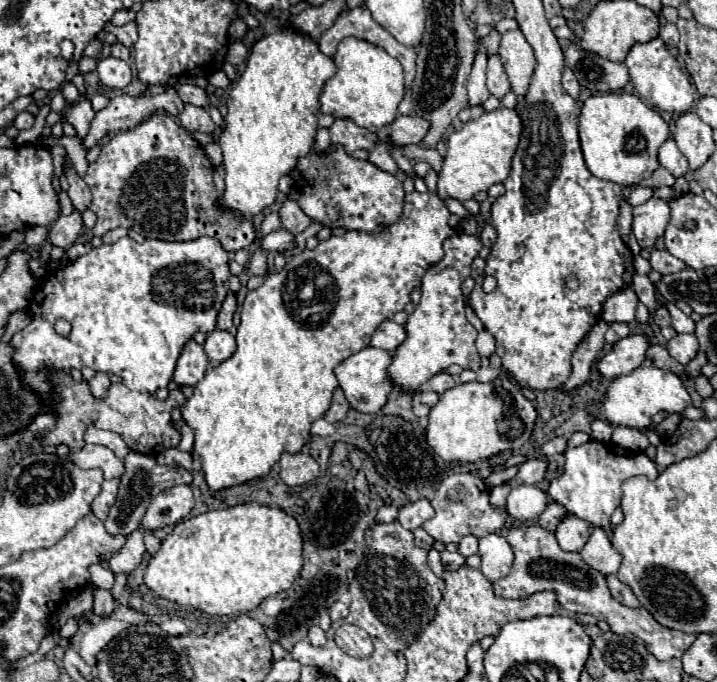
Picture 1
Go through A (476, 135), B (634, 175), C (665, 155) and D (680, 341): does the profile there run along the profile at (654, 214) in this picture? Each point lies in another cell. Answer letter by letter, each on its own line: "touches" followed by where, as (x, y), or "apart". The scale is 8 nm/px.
A: apart
B: apart
C: apart
D: apart

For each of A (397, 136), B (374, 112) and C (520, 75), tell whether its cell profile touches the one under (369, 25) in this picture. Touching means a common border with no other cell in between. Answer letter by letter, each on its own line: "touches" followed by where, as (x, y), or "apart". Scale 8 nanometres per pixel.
A: touches (406, 114)
B: touches (387, 52)
C: apart

